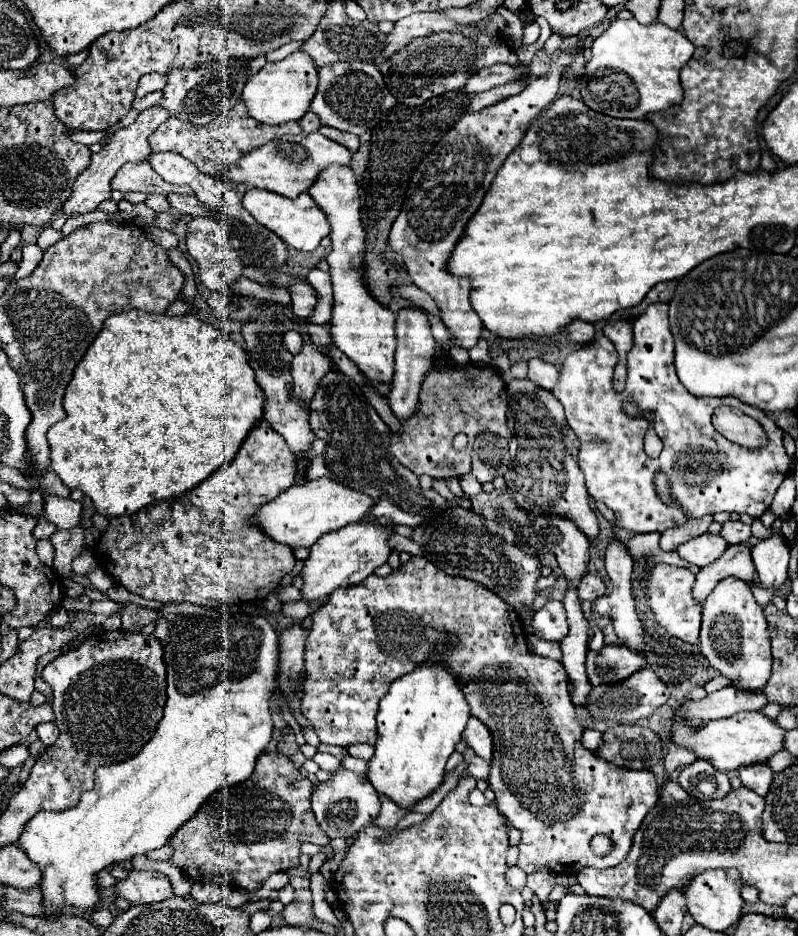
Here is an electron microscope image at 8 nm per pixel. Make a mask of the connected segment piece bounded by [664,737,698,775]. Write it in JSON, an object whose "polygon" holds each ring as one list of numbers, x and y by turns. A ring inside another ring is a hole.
{"polygon":[[668,737,668,753,666,753,666,759,664,759,664,767,666,767,666,775,682,769,684,765,690,765,694,763,698,757,694,751,690,751,688,747,678,747,672,737]]}

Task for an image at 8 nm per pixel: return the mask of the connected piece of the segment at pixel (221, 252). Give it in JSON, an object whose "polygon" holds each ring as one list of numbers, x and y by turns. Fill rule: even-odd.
{"polygon":[[194,217,188,223,188,253,196,259,198,267,200,267,200,281,206,289,210,291,220,291,226,285,232,285,240,275,242,275,242,261,236,249,230,247,228,235,224,231,224,227,216,221,216,219,208,219,208,217]]}

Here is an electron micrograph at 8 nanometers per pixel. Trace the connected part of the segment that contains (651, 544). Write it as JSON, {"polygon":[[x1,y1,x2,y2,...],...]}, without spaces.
{"polygon":[[642,533,642,535,632,537,626,543,626,549,634,559,646,561,650,565,656,565,656,563,670,563,670,565,676,565,676,567,688,567,690,565,690,563,684,563,678,557,678,553,662,551,658,541,660,541,660,533]]}

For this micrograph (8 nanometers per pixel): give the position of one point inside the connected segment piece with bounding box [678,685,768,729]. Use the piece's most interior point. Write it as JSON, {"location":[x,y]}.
{"location":[727,702]}

